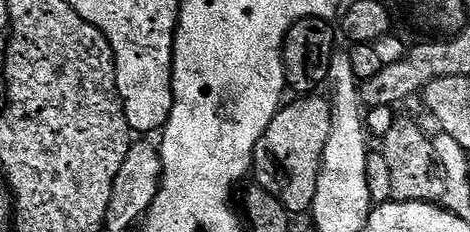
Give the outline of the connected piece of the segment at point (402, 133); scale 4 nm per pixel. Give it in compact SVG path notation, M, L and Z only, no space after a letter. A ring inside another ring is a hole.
M399 116L392 123L392 131L388 131L388 135L381 138L380 152L392 174L393 200L425 205L441 202L446 194L446 175L434 153L431 134L426 134L416 122Z

